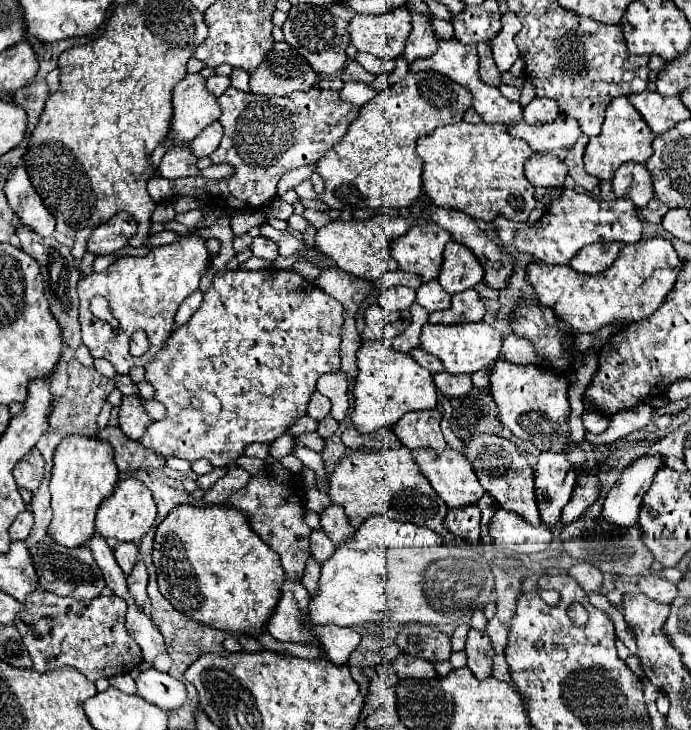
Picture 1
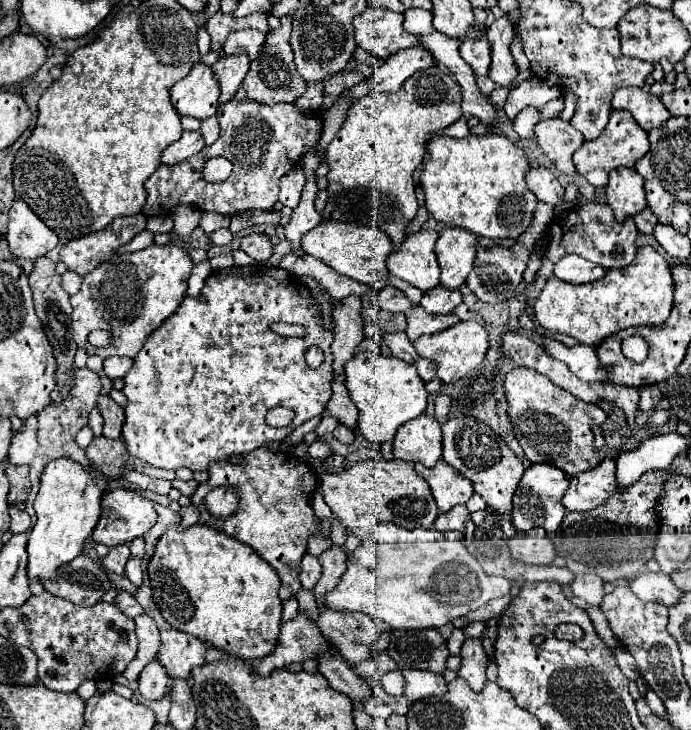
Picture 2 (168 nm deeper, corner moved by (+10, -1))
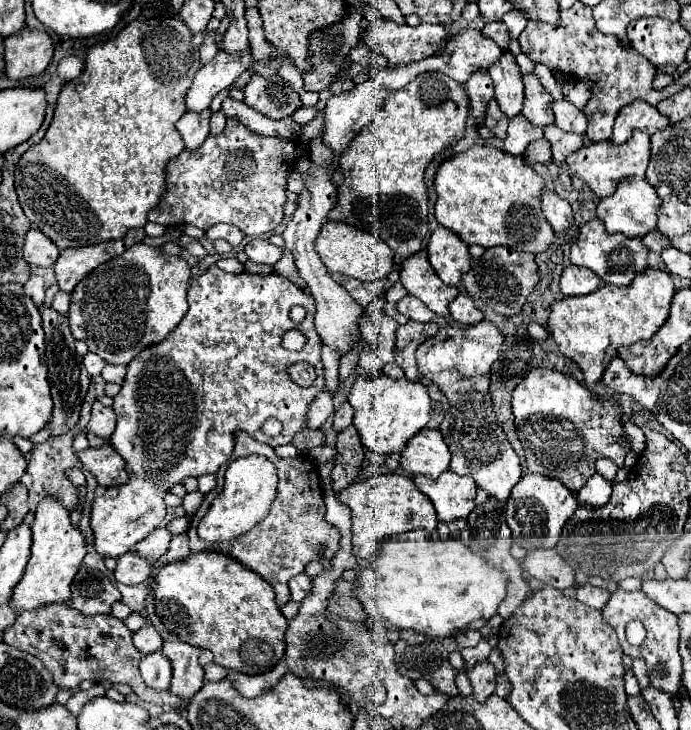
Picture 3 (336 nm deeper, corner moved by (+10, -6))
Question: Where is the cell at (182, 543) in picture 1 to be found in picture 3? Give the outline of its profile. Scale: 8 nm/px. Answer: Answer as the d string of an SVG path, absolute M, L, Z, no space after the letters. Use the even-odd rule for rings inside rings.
M191 554L189 562L163 566L155 580L155 612L183 642L213 652L213 660L243 674L269 672L285 652L287 620L275 604L273 588L223 554Z

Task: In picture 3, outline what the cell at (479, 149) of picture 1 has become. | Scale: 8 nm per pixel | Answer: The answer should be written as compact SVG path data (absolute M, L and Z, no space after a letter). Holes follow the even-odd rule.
M471 146L439 166L435 190L437 222L455 232L469 246L507 246L519 252L543 254L557 240L541 212L545 180L521 156L505 154L493 146Z

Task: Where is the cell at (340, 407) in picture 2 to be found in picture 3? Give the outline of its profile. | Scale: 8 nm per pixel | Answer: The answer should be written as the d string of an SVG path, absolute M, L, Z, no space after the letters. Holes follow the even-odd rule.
M349 426L337 436L337 464L331 472L333 478L333 490L341 492L349 488L363 464L365 458L365 448L361 444L361 438L357 436L357 430Z

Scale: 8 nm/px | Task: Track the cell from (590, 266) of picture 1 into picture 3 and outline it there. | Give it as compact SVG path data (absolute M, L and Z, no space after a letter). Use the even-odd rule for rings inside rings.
M565 266L561 274L561 294L563 296L585 296L595 292L601 286L601 280L585 268L577 266Z

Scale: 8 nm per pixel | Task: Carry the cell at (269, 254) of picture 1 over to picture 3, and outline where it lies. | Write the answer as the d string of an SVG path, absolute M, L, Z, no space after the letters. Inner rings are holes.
M255 238L245 246L245 254L253 260L253 262L261 262L261 264L269 264L273 266L281 256L281 248L273 246L269 240L265 238Z

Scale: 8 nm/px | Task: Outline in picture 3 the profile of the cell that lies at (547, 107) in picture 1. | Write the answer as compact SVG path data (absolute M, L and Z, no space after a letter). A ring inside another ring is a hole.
M555 100L553 112L555 112L555 124L561 130L573 132L573 134L585 134L587 118L575 104L571 104L567 100Z

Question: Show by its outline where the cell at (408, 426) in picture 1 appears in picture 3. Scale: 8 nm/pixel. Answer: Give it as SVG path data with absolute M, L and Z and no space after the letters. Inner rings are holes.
M425 428L421 434L415 434L401 452L401 468L409 476L421 474L433 480L449 470L449 460L449 448L435 428Z

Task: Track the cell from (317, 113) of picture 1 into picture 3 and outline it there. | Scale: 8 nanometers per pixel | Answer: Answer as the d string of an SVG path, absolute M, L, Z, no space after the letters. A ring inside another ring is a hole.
M227 118L227 126L217 136L207 136L207 140L197 150L183 150L167 166L167 192L159 206L149 212L149 222L163 226L193 224L207 230L213 224L227 222L237 226L245 236L259 238L261 234L273 232L283 220L283 206L287 202L287 174L295 164L295 142L289 138L261 138L237 122L237 118Z

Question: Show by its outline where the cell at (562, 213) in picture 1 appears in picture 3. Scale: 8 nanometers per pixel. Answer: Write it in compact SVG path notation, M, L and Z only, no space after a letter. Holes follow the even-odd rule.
M593 218L581 228L579 238L571 246L569 260L575 266L585 266L593 270L607 284L629 286L637 274L645 272L647 256L649 256L649 248L643 244L641 238L627 238L625 234L607 234L599 218Z

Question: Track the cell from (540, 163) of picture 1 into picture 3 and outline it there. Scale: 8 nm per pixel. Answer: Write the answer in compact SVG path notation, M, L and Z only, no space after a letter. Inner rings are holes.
M545 190L541 208L543 208L543 214L549 220L549 224L553 226L557 236L563 236L573 226L573 208L559 194Z

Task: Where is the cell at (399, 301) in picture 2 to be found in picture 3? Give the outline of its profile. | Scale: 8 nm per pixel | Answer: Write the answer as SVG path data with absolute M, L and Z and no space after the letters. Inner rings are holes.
M409 294L397 302L397 310L415 322L431 322L435 318L435 314L419 298Z

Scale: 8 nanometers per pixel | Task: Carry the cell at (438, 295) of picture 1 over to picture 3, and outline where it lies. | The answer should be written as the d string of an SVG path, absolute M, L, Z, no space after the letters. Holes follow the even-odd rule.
M459 294L451 302L449 310L451 310L453 320L457 320L459 324L465 324L465 326L473 326L473 324L479 324L479 322L485 320L483 312L475 306L475 302L469 296L463 296L463 294Z

